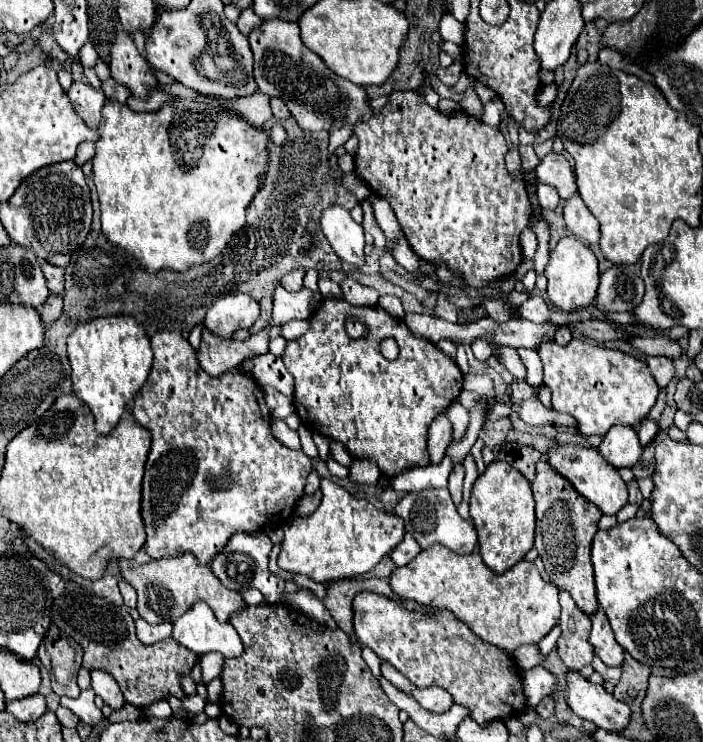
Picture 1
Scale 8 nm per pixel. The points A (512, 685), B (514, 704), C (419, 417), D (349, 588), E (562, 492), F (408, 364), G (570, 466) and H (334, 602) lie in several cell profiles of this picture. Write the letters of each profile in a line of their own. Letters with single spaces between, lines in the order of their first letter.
A B
C F
D H
E
G

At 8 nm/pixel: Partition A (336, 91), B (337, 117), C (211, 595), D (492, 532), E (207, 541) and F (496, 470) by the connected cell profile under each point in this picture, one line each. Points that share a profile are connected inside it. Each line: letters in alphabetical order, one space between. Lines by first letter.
A B
C
D F
E

